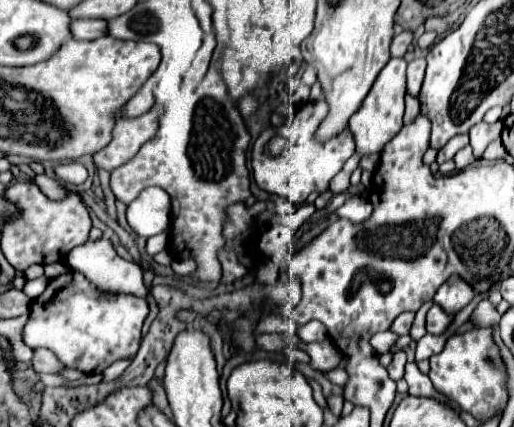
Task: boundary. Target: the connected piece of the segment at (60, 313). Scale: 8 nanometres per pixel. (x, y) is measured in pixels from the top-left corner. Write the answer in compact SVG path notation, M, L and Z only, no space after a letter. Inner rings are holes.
M70 269L68 273L64 273L64 275L56 277L56 279L52 279L52 281L48 283L46 291L44 291L38 299L32 301L32 307L30 307L30 321L28 321L26 327L24 327L24 343L26 343L28 347L46 347L46 349L50 349L50 351L60 359L62 365L72 367L72 369L78 369L78 371L82 371L84 375L100 375L100 373L102 373L108 365L112 365L114 361L132 359L132 357L134 357L134 353L138 351L138 345L140 345L140 341L142 341L142 323L144 323L146 315L148 315L148 303L146 303L144 299L138 299L138 297L106 297L104 293L98 293L92 285L86 285L86 279L82 277L82 273L74 273L74 271Z

